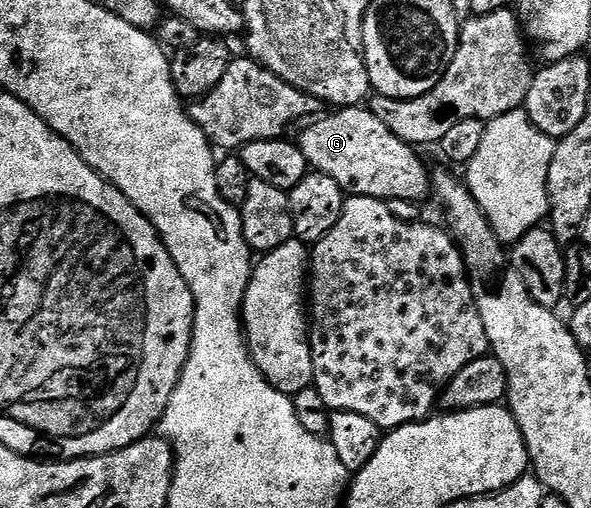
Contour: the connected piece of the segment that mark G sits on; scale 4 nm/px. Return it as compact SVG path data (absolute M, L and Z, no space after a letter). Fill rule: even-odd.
M365 106L343 107L331 110L313 121L307 122L301 128L302 136L296 139L297 145L304 153L307 164L313 170L332 177L343 189L347 196L363 195L373 199L387 201L390 199L407 199L409 202L421 204L425 195L429 196L432 191L432 171L422 164L422 159L417 155L415 148L406 143L380 117L376 117Z

